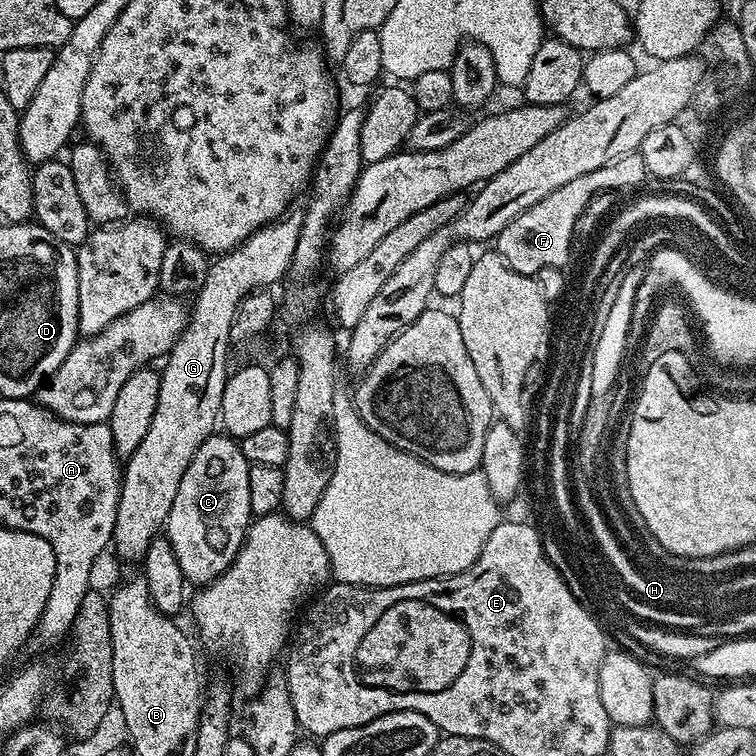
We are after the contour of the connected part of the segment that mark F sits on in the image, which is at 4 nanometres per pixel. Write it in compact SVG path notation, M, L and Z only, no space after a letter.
M639 151L630 152L598 170L590 170L590 174L581 174L579 178L566 182L566 186L558 186L554 194L546 194L546 198L530 206L530 210L518 214L518 218L514 218L514 222L506 225L496 237L495 251L523 276L535 276L544 266L563 269L572 252L572 235L576 232L576 223L587 210L588 203L607 188L632 188L646 180L647 176L648 171Z

